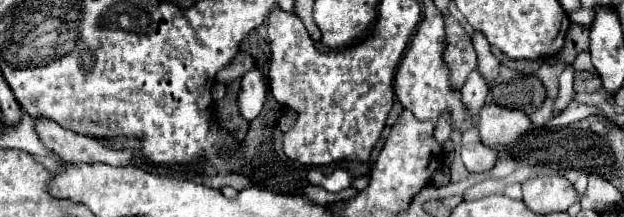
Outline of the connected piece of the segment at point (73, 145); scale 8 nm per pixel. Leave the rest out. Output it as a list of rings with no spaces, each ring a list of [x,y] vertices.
[[[36,117],[34,129],[48,151],[52,151],[60,159],[66,159],[72,163],[102,161],[102,163],[110,163],[110,165],[126,165],[132,159],[130,151],[110,151],[96,139],[78,135],[70,129],[64,129],[58,123],[52,123],[52,119]]]

